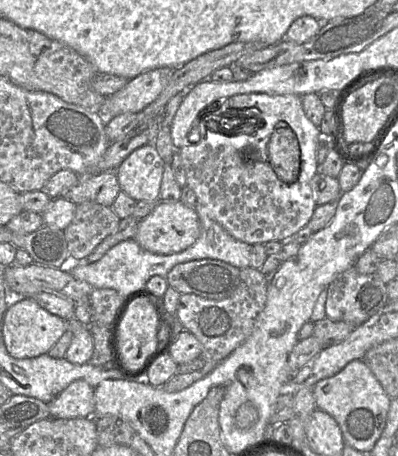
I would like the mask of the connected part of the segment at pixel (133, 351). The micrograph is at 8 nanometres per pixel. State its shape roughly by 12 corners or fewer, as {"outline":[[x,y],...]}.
{"outline":[[144,297],[122,313],[116,360],[139,369],[156,346],[157,317]]}

